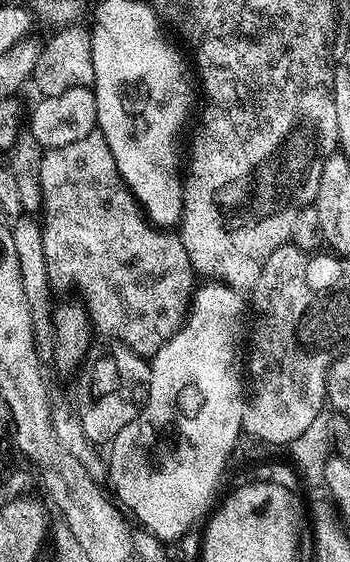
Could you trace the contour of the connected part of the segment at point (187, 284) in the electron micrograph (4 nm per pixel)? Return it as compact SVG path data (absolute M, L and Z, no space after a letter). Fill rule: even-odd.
M96 130L85 138L77 142L69 142L69 146L60 148L49 148L44 151L43 161L40 166L40 190L43 195L41 215L43 214L43 224L41 220L41 231L43 233L43 249L45 250L45 262L47 263L47 275L53 278L54 283L60 284L63 288L76 288L86 311L89 313L90 327L96 333L108 336L111 342L118 342L122 347L132 350L136 355L150 358L155 356L161 346L173 334L178 332L183 326L184 320L189 315L192 297L195 295L197 287L197 273L195 267L189 262L189 254L185 250L183 241L179 239L174 231L164 230L156 226L147 218L140 207L135 195L127 188L127 183L117 170L117 162L113 162L113 154L109 150L109 142L105 142L102 132Z

